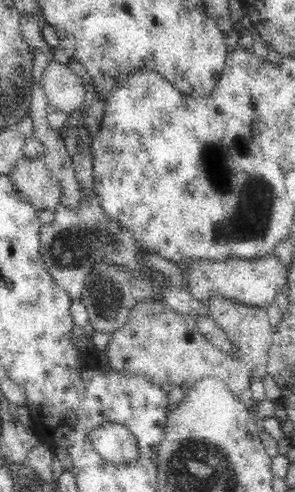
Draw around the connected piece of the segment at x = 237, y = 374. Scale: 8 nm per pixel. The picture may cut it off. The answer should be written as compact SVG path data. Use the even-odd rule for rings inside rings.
M137 302L125 323L112 332L104 353L111 370L125 371L130 375L149 375L167 391L177 386L188 389L203 378L226 380L230 389L244 402L251 419L263 430L261 425L267 417L257 411L259 402L253 400L253 393L249 388L251 376L243 360L211 344L197 330L191 316L185 317L173 311L163 302Z

